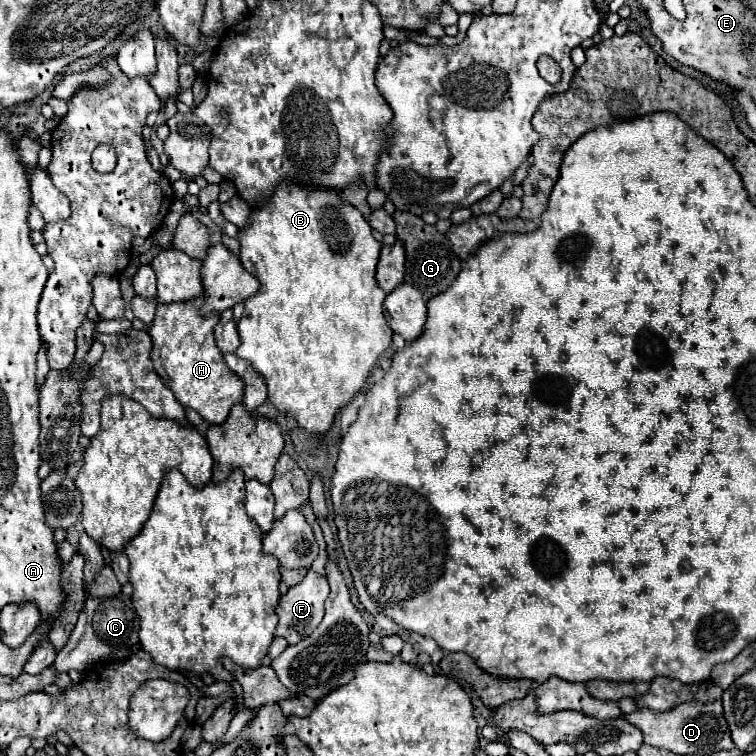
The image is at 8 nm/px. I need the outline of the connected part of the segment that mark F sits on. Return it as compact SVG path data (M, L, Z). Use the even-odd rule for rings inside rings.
M309 570L303 582L291 586L289 592L279 600L279 624L275 628L275 636L285 638L289 644L297 644L309 636L323 620L323 604L327 596L327 578L315 570Z

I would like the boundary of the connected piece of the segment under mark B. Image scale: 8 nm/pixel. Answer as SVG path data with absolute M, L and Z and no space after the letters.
M279 184L279 188L275 188L275 192L271 194L271 200L267 200L267 204L259 204L253 208L249 222L245 228L239 230L239 258L245 266L247 272L251 272L253 276L259 278L261 288L255 296L245 300L245 312L243 318L237 324L239 336L241 336L241 346L237 348L237 356L243 360L249 360L253 364L253 368L265 376L267 380L267 388L269 388L269 400L283 412L291 412L291 416L297 420L297 424L313 434L323 434L331 428L333 418L337 414L337 410L347 404L355 392L363 386L367 374L371 372L371 368L375 366L379 354L391 344L391 328L387 324L387 318L383 314L383 300L385 300L385 292L377 286L375 280L375 266L377 266L377 258L381 252L381 244L373 238L371 234L371 226L369 222L363 218L363 214L351 206L349 202L343 200L341 192L315 192L315 188L299 188L299 184Z

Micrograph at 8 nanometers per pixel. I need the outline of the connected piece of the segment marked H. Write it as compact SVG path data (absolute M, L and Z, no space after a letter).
M203 296L189 302L157 304L155 320L149 328L153 340L151 360L163 384L173 390L183 406L197 410L209 424L223 424L229 410L243 400L243 380L223 364L223 354L213 340L213 328L219 322L219 314L211 312L211 316L201 316L201 306Z

